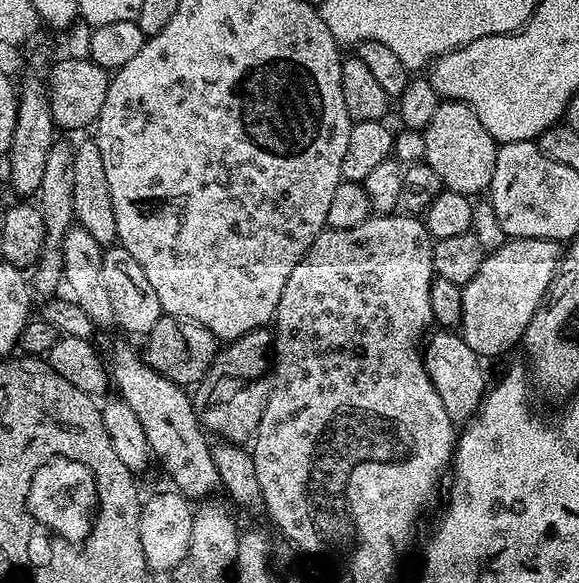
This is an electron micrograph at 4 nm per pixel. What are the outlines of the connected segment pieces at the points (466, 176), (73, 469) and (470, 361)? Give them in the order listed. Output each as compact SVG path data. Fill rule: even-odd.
M444 100L438 110L434 110L434 118L430 118L422 133L425 140L423 163L438 174L447 191L476 198L479 192L487 193L491 189L498 141L482 122L478 122L478 114L474 114L469 104L461 100Z
M68 457L48 460L35 471L27 502L28 512L37 525L46 526L67 543L83 543L93 531L94 512L99 503L91 467L81 460Z
M456 330L433 331L423 345L422 355L426 374L430 374L430 382L434 382L434 390L438 390L438 398L442 398L442 406L446 406L446 414L450 414L454 422L471 420L479 412L486 395L484 372L480 369L481 357L476 355L466 344L461 333Z

